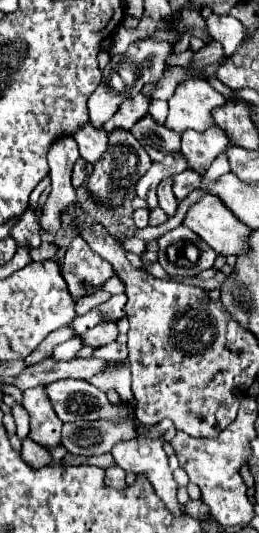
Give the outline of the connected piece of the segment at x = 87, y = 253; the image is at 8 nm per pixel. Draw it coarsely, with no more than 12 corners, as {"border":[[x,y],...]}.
{"border":[[73,238],[61,274],[73,298],[101,286],[113,266]]}

